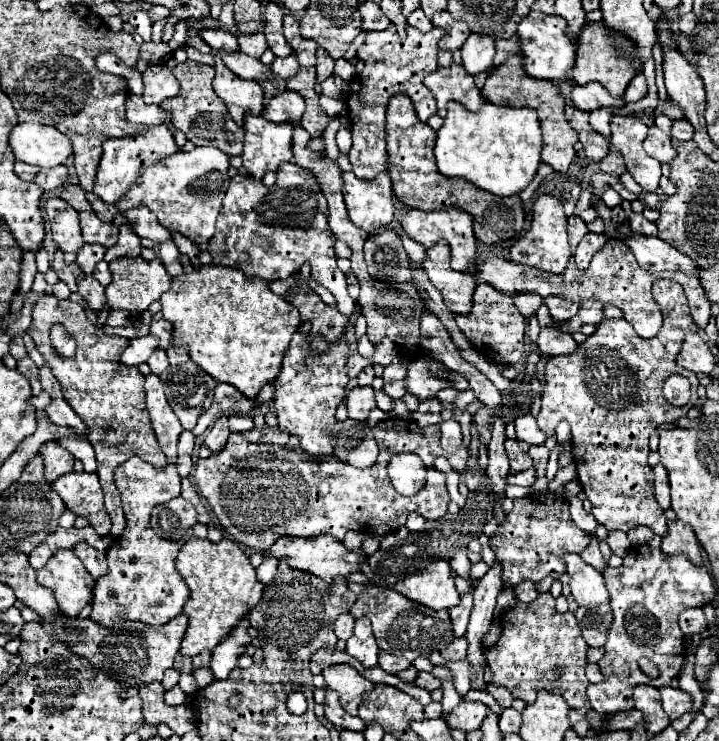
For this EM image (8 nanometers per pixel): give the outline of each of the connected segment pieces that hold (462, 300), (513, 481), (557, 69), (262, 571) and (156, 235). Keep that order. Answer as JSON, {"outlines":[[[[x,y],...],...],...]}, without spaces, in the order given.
{"outlines":[[[[437,241],[435,247],[427,249],[427,259],[423,263],[429,281],[443,293],[445,305],[455,315],[469,313],[473,307],[473,289],[477,281],[471,273],[461,273],[449,265],[449,243]]],[[[529,467],[527,471],[521,471],[521,473],[511,473],[509,477],[509,485],[521,485],[521,487],[531,487],[537,479],[537,473],[535,473],[535,467]]],[[[531,11],[527,17],[523,17],[517,35],[521,37],[521,55],[523,55],[523,67],[525,71],[535,77],[535,79],[547,79],[547,81],[559,81],[573,69],[575,65],[575,53],[577,45],[575,41],[567,35],[567,21],[563,17],[555,15],[545,15],[539,11]]],[[[265,557],[263,563],[257,567],[257,575],[263,585],[269,585],[269,581],[275,577],[275,573],[277,573],[277,561],[273,561],[273,557]]],[[[141,207],[141,209],[127,209],[123,213],[131,225],[131,229],[139,235],[139,237],[147,237],[151,241],[163,243],[171,237],[171,231],[165,229],[157,217],[153,217],[153,213],[149,213],[149,209]]]]}

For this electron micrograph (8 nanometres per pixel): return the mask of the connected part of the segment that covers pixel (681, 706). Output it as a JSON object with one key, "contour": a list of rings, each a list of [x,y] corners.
{"contour":[[[665,687],[665,689],[659,689],[661,691],[661,703],[663,703],[663,709],[665,713],[669,715],[669,719],[677,719],[681,717],[683,713],[687,713],[693,705],[693,699],[687,691],[679,689],[679,687]]]}

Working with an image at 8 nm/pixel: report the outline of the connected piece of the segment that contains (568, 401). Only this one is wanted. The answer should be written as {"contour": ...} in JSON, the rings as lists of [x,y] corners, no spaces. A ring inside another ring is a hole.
{"contour":[[[657,279],[653,283],[653,297],[667,297],[665,305],[659,303],[665,321],[661,331],[653,339],[639,337],[625,319],[603,319],[597,325],[595,333],[589,335],[583,343],[579,343],[573,353],[565,357],[549,357],[545,365],[545,383],[543,383],[543,397],[537,415],[537,425],[547,437],[555,435],[555,429],[561,421],[567,421],[571,425],[573,433],[571,453],[575,457],[577,477],[587,499],[593,503],[591,513],[597,519],[597,523],[605,525],[607,531],[621,529],[625,533],[637,525],[647,525],[657,535],[665,537],[667,519],[663,515],[663,509],[657,505],[657,499],[653,497],[653,469],[647,463],[649,435],[661,423],[675,423],[677,419],[687,417],[687,411],[697,403],[697,385],[699,385],[697,375],[677,365],[677,353],[681,351],[681,341],[685,339],[685,335],[697,333],[699,327],[689,315],[687,297],[679,283],[671,279]],[[675,373],[687,377],[691,383],[693,397],[691,403],[687,403],[687,407],[673,407],[661,393],[665,379]]]}

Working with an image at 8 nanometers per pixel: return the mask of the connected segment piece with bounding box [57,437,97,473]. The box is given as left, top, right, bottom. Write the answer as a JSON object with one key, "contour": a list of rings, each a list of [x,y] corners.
{"contour":[[[63,437],[57,442],[83,463],[84,471],[92,473],[97,470],[95,452],[87,439],[82,437]]]}

